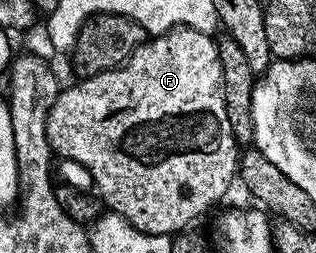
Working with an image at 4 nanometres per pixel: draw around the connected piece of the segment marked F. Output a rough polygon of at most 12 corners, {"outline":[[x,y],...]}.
{"outline":[[212,35],[65,86],[53,152],[147,234],[238,175]]}

